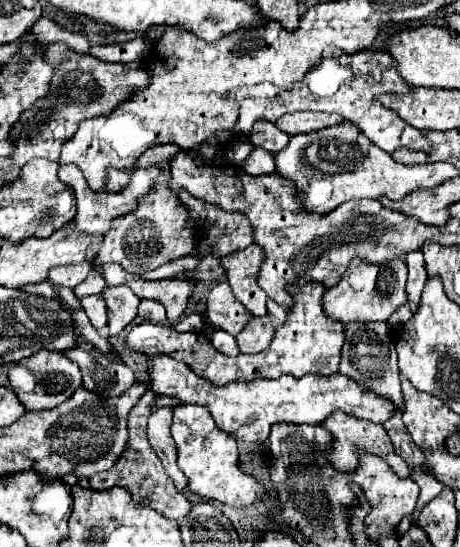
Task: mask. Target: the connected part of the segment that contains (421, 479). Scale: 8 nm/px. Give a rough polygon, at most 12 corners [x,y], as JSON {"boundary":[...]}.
{"boundary":[[410,470],[410,476],[420,486],[418,508],[412,522],[418,518],[420,508],[440,494],[444,488],[430,476],[430,472]]}

